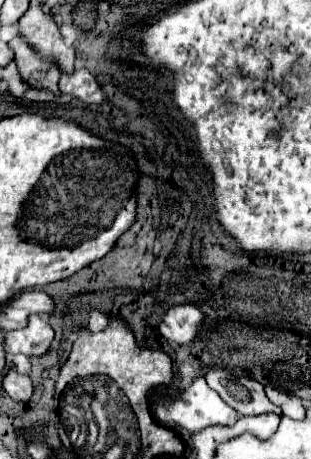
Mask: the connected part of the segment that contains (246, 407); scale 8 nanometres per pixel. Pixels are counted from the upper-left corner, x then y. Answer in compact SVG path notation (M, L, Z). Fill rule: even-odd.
M207 369L205 381L219 393L225 403L233 405L233 409L237 409L245 417L265 413L277 413L281 417L279 407L269 401L269 397L265 395L265 387L255 379L231 375L223 369Z

